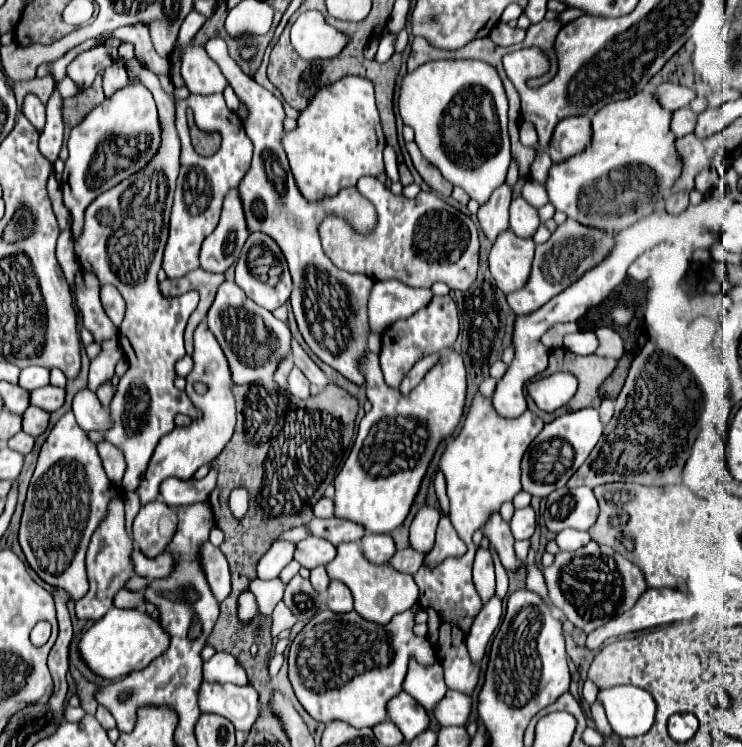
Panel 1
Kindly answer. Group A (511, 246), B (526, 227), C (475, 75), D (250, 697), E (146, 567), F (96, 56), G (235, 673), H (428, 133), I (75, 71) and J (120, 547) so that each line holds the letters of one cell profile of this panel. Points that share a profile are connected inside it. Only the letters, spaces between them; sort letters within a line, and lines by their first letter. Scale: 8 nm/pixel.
A
B
C H
D
E
F I
G
J

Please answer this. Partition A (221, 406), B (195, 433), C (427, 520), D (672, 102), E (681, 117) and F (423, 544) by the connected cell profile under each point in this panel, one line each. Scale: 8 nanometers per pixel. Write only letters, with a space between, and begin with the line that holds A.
A B
C F
D
E

